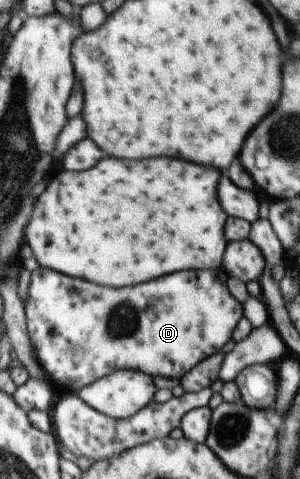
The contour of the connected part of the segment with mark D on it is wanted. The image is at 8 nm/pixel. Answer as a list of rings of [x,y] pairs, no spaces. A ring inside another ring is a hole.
[[[39,266],[39,269],[31,274],[31,283],[29,283],[27,301],[25,301],[24,307],[27,331],[29,331],[29,341],[31,341],[31,345],[33,345],[35,357],[37,357],[37,361],[39,361],[39,365],[43,367],[47,380],[61,385],[65,390],[69,389],[69,392],[78,392],[80,389],[83,389],[83,387],[86,387],[86,385],[94,384],[95,381],[99,381],[102,377],[119,370],[135,370],[141,371],[141,373],[156,376],[161,375],[165,378],[180,380],[186,373],[189,373],[195,365],[213,356],[213,353],[217,353],[217,351],[231,339],[231,333],[235,331],[235,328],[237,328],[238,324],[242,321],[243,309],[241,309],[241,303],[237,303],[237,301],[231,297],[231,293],[227,291],[227,285],[225,285],[227,279],[225,279],[225,277],[227,277],[227,275],[225,275],[225,271],[223,271],[222,267],[217,269],[204,269],[201,271],[181,271],[181,273],[171,273],[171,277],[161,277],[161,279],[149,281],[149,283],[113,289],[113,287],[101,287],[101,285],[83,281],[83,279],[73,279],[73,277],[67,277],[67,275],[61,275],[61,273],[55,273],[55,271],[51,271],[51,269],[45,269],[45,267]]]

